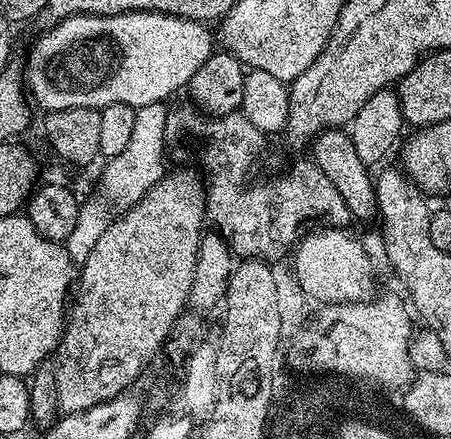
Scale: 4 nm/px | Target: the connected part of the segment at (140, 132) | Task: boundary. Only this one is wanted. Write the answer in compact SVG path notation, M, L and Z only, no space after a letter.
M152 103L137 108L135 113L135 129L123 153L119 157L108 160L101 171L101 195L109 203L117 203L120 199L139 200L145 195L151 185L167 174L165 159L167 148L165 145L165 122L167 121L167 107L165 103Z

